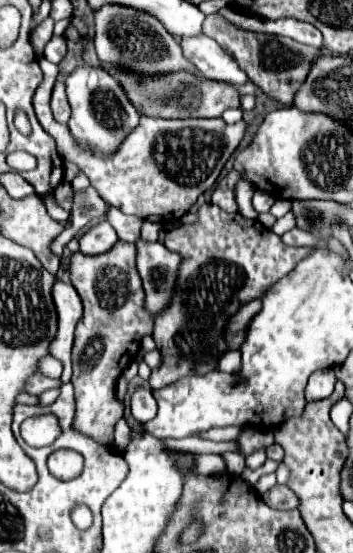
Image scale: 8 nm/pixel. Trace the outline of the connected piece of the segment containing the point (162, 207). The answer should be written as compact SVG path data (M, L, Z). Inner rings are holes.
M40 59L44 81L34 95L34 111L48 135L54 137L56 147L64 161L76 163L82 173L96 187L98 195L118 207L126 215L134 215L148 221L170 223L178 221L190 211L196 199L214 185L224 163L230 159L234 149L240 145L248 123L240 119L234 125L226 125L224 119L158 119L140 117L140 125L122 141L118 151L110 157L98 157L92 151L82 149L74 143L70 129L60 125L52 117L50 95L58 77L58 65Z

